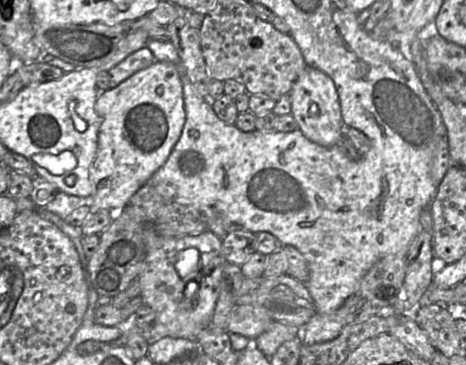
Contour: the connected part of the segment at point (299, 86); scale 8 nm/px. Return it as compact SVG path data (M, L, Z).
M306 66L294 82L290 92L291 115L298 128L310 141L324 147L335 146L345 134L340 101L333 80L321 70Z

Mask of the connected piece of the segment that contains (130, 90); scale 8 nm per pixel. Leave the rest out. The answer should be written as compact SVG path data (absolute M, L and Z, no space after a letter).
M155 61L151 66L134 73L114 88L100 93L95 111L101 120L97 154L90 167L92 196L87 205L92 209L117 212L125 207L134 194L164 165L178 142L186 120L181 68L171 62Z

